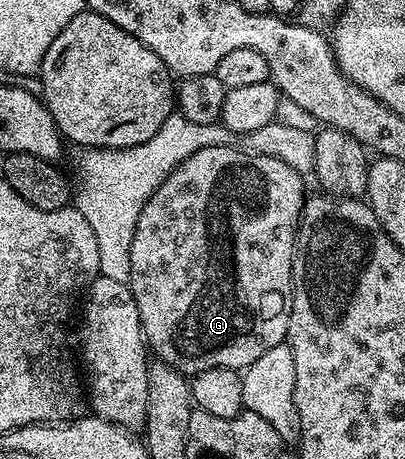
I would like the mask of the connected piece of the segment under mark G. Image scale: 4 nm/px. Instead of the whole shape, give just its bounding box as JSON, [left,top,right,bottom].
[128,146,307,376]

